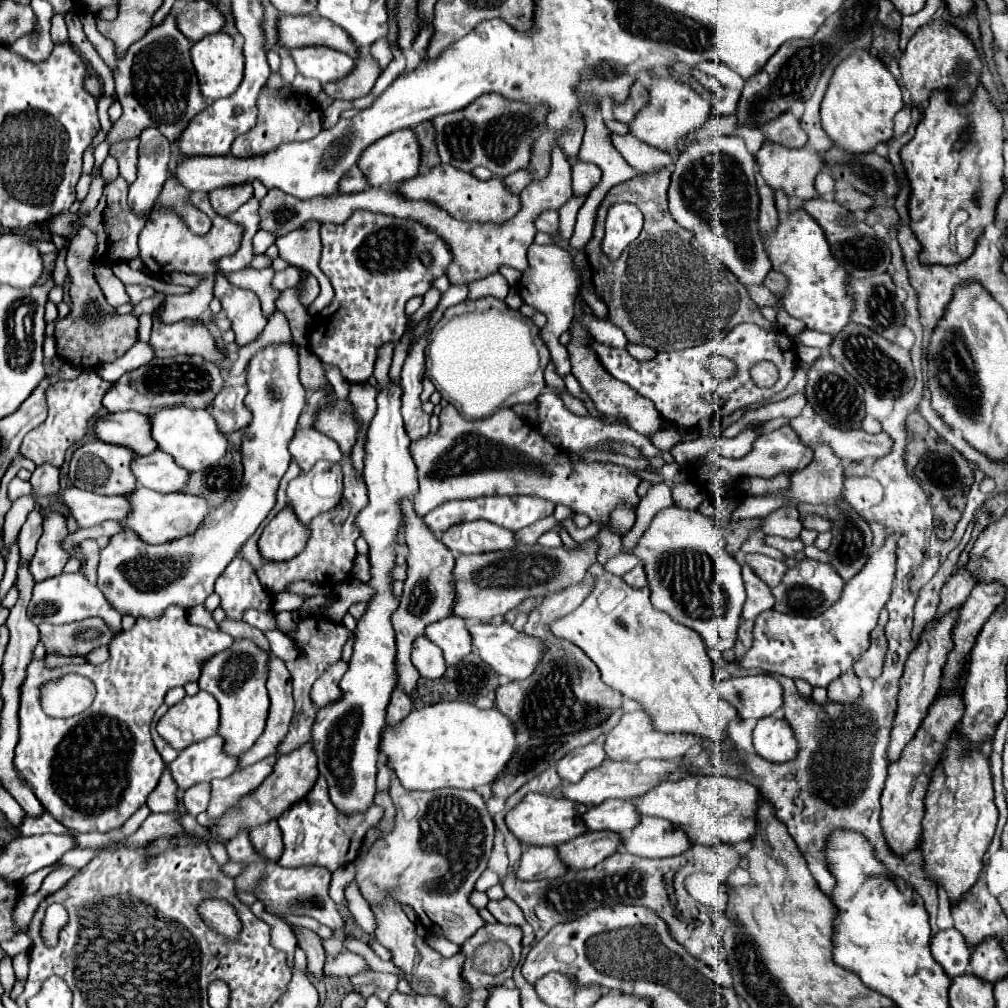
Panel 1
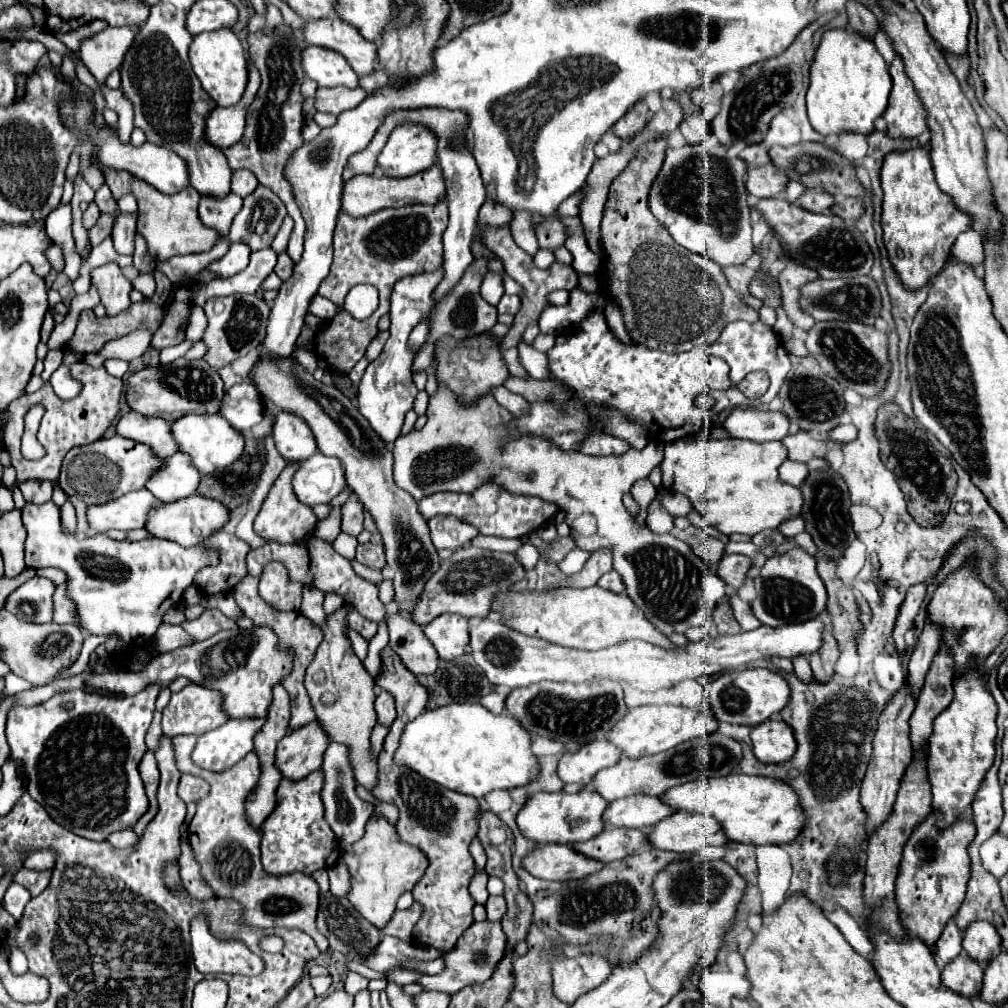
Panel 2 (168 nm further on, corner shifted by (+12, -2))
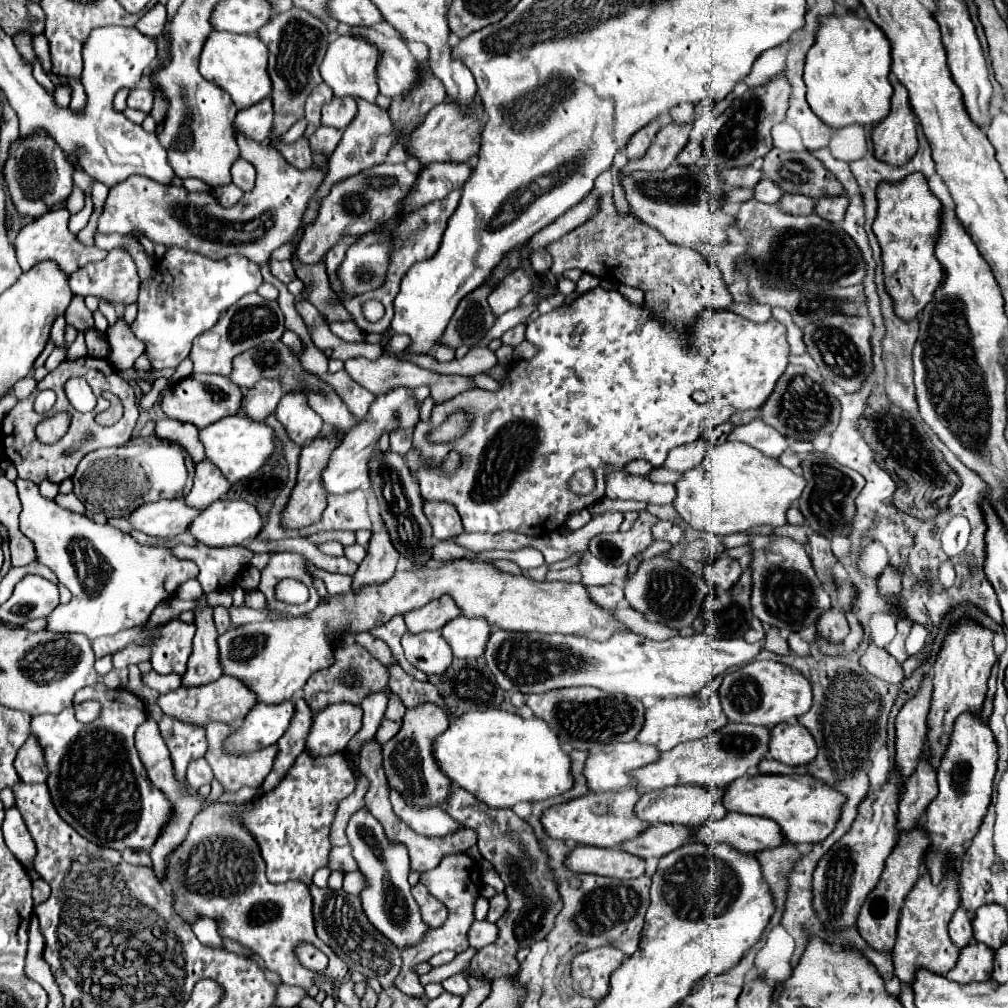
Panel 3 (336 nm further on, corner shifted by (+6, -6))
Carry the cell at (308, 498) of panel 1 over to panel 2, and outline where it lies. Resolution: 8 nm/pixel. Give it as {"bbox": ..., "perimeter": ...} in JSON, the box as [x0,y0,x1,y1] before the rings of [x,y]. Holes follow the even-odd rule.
{"bbox":[292,452,346,508],"perimeter":[[[316,452],[304,462],[304,466],[298,466],[292,486],[302,504],[310,508],[316,504],[328,504],[346,486],[342,464],[336,458]]]}

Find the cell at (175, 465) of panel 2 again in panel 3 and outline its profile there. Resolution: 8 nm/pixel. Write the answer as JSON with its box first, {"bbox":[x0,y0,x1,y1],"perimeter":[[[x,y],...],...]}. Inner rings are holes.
{"bbox":[186,458,232,510],"perimeter":[[[206,458],[196,464],[196,476],[194,476],[194,486],[192,492],[186,494],[186,504],[204,510],[212,502],[220,500],[222,496],[228,494],[232,484],[222,476],[222,472]]]}

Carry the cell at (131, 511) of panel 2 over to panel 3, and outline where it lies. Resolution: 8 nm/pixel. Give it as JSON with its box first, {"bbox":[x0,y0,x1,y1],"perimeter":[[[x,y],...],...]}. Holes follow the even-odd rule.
{"bbox":[130,500,200,538],"perimeter":[[[166,500],[166,502],[150,502],[140,506],[134,514],[130,514],[130,522],[136,530],[142,530],[148,536],[158,538],[174,538],[190,530],[190,522],[200,514],[198,508],[186,506],[184,500]]]}

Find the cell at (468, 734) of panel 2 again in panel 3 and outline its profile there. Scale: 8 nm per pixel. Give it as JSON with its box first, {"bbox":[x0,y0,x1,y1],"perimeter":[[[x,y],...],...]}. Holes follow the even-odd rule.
{"bbox":[434,708,574,808],"perimeter":[[[488,708],[472,710],[462,718],[454,718],[448,730],[434,740],[434,758],[442,766],[442,772],[456,784],[474,794],[480,802],[490,808],[512,808],[518,802],[538,802],[546,798],[560,796],[574,786],[572,760],[560,748],[558,736],[540,718],[522,718],[512,712]]]}

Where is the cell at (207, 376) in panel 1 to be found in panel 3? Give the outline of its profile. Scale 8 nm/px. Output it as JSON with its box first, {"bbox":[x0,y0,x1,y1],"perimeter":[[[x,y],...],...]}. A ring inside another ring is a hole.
{"bbox":[162,374,242,428],"perimeter":[[[198,374],[182,380],[174,388],[168,388],[162,400],[162,410],[170,418],[204,428],[210,426],[212,422],[218,422],[220,418],[238,414],[240,404],[242,404],[242,390],[236,384],[232,384],[228,378],[214,376],[214,374]]]}

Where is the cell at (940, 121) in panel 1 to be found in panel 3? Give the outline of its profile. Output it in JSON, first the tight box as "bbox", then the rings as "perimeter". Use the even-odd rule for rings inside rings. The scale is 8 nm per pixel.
{"bbox":[872,174,942,322],"perimeter":[[[910,174],[894,186],[878,186],[878,214],[872,224],[882,248],[884,286],[894,302],[894,314],[904,322],[914,320],[934,298],[938,282],[942,282],[942,266],[934,256],[934,244],[940,230],[942,202],[926,190],[922,174]]]}

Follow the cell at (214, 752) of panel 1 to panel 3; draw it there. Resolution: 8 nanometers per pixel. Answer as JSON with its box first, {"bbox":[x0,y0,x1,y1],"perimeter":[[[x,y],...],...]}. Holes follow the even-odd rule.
{"bbox":[226,700,294,752],"perimeter":[[[284,700],[278,704],[258,702],[250,714],[244,718],[242,726],[226,740],[230,752],[250,752],[260,750],[278,742],[278,738],[288,730],[294,716],[294,702]]]}

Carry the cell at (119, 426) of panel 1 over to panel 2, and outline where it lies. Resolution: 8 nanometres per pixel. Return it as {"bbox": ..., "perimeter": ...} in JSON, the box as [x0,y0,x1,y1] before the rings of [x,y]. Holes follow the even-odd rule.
{"bbox":[116,412,178,458],"perimeter":[[[128,412],[120,416],[116,434],[150,446],[158,458],[166,458],[168,454],[178,452],[176,442],[172,442],[172,434],[168,434],[168,422],[162,418],[148,418],[136,412]]]}

